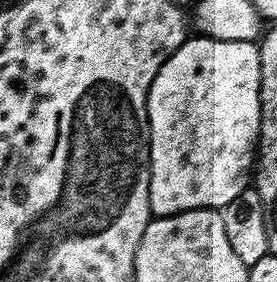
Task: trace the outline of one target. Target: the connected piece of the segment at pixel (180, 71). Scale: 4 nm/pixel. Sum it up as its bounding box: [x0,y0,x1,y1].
[148,35,260,216]

